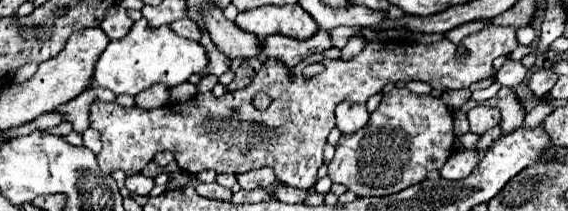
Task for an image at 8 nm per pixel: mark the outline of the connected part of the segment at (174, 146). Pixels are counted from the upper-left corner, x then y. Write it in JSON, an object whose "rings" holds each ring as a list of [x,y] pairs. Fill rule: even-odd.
{"rings":[[[487,25],[483,31],[479,31],[479,33],[473,33],[473,35],[469,35],[469,37],[465,37],[461,43],[467,47],[467,51],[469,51],[469,55],[467,57],[463,57],[463,59],[457,59],[455,57],[455,51],[457,51],[457,47],[449,41],[449,39],[443,39],[443,41],[439,41],[439,43],[397,43],[397,41],[373,41],[373,43],[369,43],[357,57],[353,57],[353,59],[349,59],[349,61],[343,61],[343,59],[327,59],[325,55],[321,55],[321,53],[317,53],[317,55],[309,55],[307,59],[303,59],[295,69],[293,69],[293,73],[287,69],[287,67],[283,67],[283,63],[279,63],[277,59],[267,59],[265,63],[263,63],[263,69],[255,75],[255,79],[247,85],[247,87],[243,87],[243,89],[239,89],[239,91],[233,91],[233,93],[225,93],[225,95],[221,95],[221,97],[215,97],[213,93],[197,93],[189,103],[181,103],[181,105],[173,105],[173,107],[159,107],[159,109],[139,109],[139,107],[121,107],[121,105],[117,105],[117,103],[101,103],[101,101],[97,101],[97,103],[93,103],[91,105],[91,127],[93,129],[97,129],[99,133],[101,133],[101,141],[103,141],[103,149],[101,149],[101,157],[97,157],[97,163],[99,163],[99,169],[103,171],[103,173],[107,173],[107,175],[111,175],[113,171],[117,171],[117,169],[121,169],[121,171],[125,171],[127,173],[127,177],[131,177],[131,175],[135,175],[135,173],[141,173],[141,169],[153,159],[153,155],[155,153],[159,153],[159,151],[171,151],[171,153],[175,153],[177,155],[177,163],[179,163],[179,167],[183,169],[183,171],[187,171],[187,173],[199,173],[199,171],[203,171],[203,169],[215,169],[217,173],[245,173],[245,171],[251,171],[251,169],[261,169],[261,167],[271,167],[273,171],[275,171],[275,177],[281,181],[281,183],[285,183],[285,185],[291,185],[291,187],[299,187],[299,189],[311,189],[313,185],[315,185],[315,177],[317,177],[317,169],[323,165],[323,147],[325,147],[325,141],[327,141],[327,135],[329,135],[329,131],[335,127],[335,107],[339,105],[339,103],[343,103],[343,101],[351,101],[351,103],[365,103],[371,95],[375,95],[375,93],[379,93],[387,83],[397,83],[397,81],[413,81],[413,79],[417,79],[417,81],[425,81],[425,83],[429,83],[433,89],[437,89],[437,91],[453,91],[453,89],[467,89],[471,83],[475,83],[475,81],[483,81],[483,79],[493,79],[493,75],[495,75],[495,69],[493,69],[493,61],[497,59],[497,57],[501,57],[501,55],[509,55],[511,51],[515,51],[517,47],[519,47],[519,41],[517,41],[517,35],[515,35],[515,31],[517,31],[517,27],[503,27],[503,25]],[[311,63],[323,63],[325,65],[325,69],[319,73],[319,75],[313,75],[311,79],[305,79],[303,77],[303,69],[307,67],[307,65],[311,65]],[[257,93],[265,93],[265,95],[269,95],[271,97],[271,105],[265,109],[265,111],[259,111],[255,105],[253,105],[253,97],[257,95]]]}

